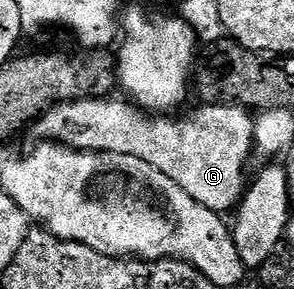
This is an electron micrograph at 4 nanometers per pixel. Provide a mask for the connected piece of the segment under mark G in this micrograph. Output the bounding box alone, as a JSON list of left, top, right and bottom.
[34,97,255,213]

